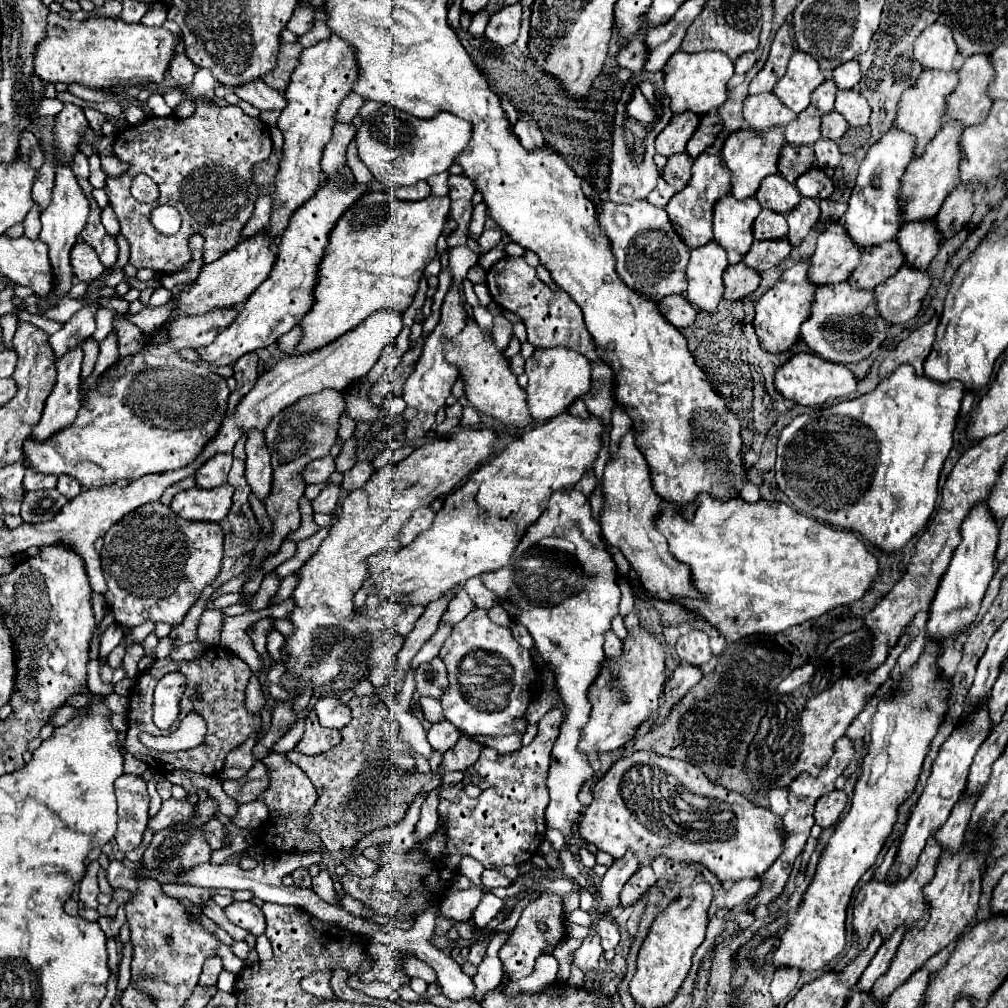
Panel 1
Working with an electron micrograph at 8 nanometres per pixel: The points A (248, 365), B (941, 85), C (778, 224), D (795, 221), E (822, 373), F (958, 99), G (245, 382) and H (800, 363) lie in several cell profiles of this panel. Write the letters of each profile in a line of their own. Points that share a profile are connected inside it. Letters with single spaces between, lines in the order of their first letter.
A G
B
C
D
E H
F

